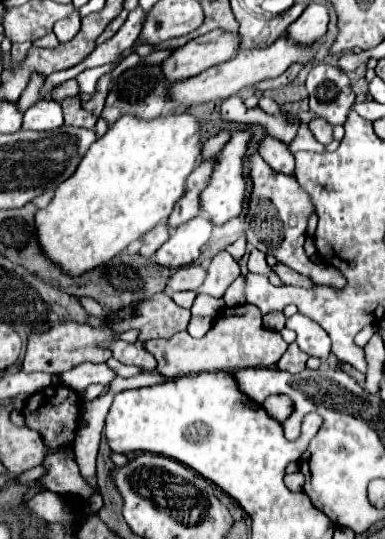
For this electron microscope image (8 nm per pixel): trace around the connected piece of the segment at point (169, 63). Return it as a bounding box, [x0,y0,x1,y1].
[162,30,240,82]

